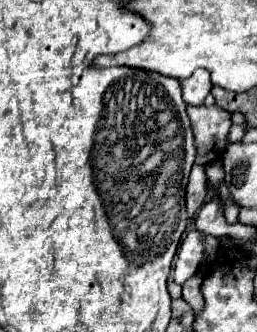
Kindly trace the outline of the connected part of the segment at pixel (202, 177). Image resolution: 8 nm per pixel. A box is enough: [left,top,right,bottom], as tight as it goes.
[186,164,206,216]

